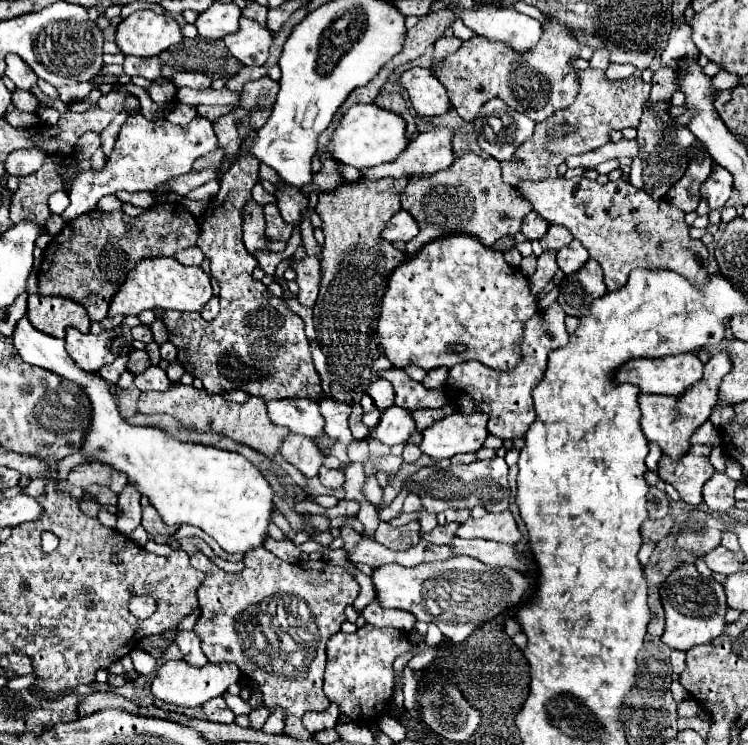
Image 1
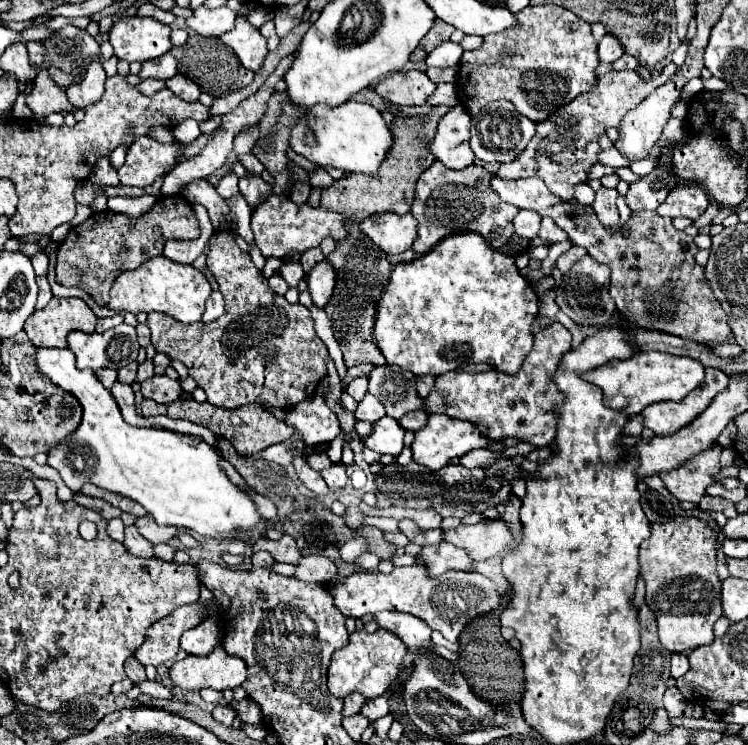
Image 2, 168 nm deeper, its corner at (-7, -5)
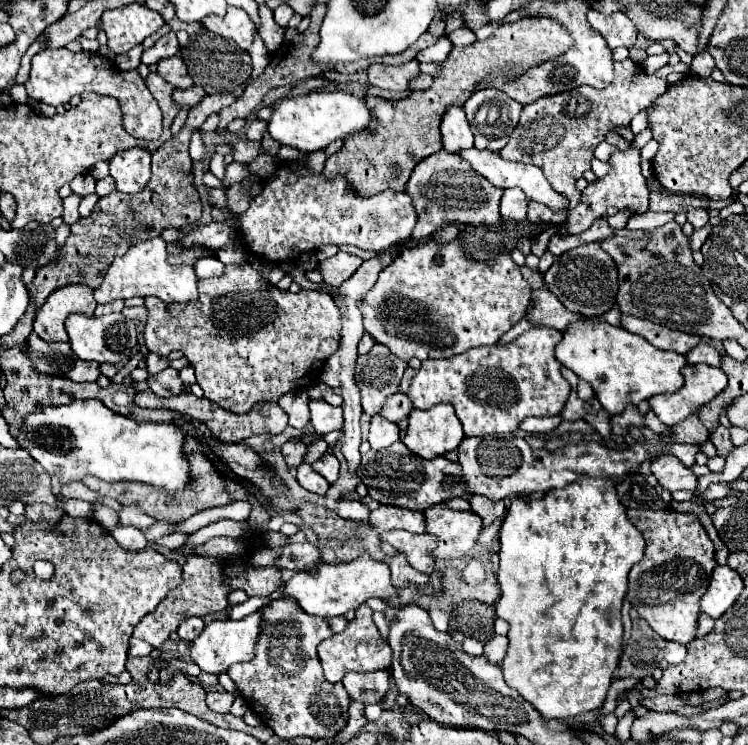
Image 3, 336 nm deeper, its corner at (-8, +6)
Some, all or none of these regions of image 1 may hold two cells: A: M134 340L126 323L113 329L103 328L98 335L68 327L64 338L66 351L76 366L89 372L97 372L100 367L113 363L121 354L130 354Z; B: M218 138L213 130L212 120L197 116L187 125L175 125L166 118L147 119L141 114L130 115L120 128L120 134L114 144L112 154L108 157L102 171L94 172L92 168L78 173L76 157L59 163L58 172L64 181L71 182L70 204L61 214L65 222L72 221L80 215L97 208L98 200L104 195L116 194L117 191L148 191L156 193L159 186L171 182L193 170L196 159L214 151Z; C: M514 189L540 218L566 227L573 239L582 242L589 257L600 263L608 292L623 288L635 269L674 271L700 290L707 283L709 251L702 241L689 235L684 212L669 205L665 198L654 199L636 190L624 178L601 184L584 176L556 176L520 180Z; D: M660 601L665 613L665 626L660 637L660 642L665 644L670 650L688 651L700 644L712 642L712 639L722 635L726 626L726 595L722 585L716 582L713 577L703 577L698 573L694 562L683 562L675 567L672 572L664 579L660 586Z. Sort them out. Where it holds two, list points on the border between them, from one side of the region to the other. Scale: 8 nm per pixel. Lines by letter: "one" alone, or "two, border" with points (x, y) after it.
A: one
B: one
C: one
D: one

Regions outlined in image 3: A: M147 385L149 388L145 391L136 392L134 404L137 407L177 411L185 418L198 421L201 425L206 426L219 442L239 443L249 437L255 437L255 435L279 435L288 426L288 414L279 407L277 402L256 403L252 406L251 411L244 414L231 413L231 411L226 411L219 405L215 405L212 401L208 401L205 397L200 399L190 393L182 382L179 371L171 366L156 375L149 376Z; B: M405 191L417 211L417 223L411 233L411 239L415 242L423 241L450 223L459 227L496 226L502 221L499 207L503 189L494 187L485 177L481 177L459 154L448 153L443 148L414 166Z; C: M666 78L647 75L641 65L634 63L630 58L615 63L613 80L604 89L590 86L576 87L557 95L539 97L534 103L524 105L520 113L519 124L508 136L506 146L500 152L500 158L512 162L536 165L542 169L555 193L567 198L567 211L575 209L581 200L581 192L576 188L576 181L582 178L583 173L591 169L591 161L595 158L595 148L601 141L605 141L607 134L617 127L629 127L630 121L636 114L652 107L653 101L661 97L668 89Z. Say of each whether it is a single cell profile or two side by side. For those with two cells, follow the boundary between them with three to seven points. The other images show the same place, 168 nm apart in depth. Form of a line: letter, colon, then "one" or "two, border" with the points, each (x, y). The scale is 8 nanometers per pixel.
A: two, border (149, 387), (160, 397), (174, 396), (186, 389)
B: one
C: one

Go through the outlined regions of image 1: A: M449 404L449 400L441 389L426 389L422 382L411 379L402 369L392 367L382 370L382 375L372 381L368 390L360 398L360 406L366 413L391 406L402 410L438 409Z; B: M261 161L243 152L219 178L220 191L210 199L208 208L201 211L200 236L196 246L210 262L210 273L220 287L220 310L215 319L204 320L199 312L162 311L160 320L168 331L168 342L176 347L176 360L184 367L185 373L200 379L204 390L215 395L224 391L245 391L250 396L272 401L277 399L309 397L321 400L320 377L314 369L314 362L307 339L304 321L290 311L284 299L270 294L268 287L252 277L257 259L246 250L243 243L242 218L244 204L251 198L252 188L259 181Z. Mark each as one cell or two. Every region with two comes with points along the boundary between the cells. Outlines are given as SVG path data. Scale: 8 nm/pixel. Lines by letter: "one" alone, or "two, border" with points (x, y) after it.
A: two, border (380, 378), (387, 380), (391, 385), (393, 405)
B: one

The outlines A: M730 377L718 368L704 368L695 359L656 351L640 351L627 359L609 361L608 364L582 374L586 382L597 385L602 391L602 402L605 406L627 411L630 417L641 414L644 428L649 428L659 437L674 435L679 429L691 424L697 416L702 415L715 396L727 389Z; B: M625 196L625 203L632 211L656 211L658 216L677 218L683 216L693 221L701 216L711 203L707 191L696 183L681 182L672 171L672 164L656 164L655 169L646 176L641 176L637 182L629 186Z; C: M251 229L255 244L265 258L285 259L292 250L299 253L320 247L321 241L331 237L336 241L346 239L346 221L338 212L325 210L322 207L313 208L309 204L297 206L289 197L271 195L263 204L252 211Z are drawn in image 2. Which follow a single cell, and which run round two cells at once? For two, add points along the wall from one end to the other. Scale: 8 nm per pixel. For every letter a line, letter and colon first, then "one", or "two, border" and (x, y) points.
A: two, border (706, 369), (702, 382), (680, 400), (655, 401), (647, 405), (641, 413)
B: two, border (679, 180), (667, 195), (656, 210)
C: one

